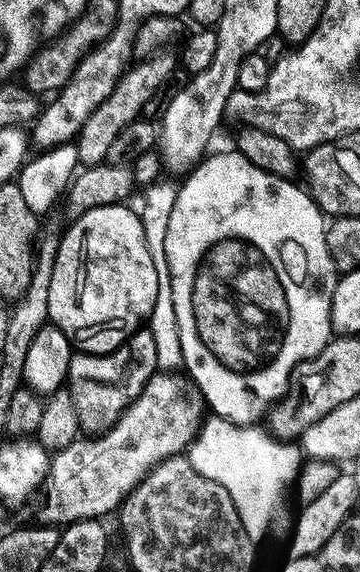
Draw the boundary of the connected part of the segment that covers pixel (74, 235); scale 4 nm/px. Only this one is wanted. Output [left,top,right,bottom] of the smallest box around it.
[48,204,162,356]

